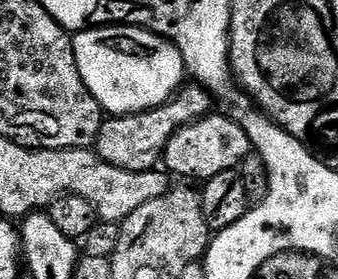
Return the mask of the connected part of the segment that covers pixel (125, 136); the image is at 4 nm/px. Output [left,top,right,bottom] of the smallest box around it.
[93,82,213,170]

